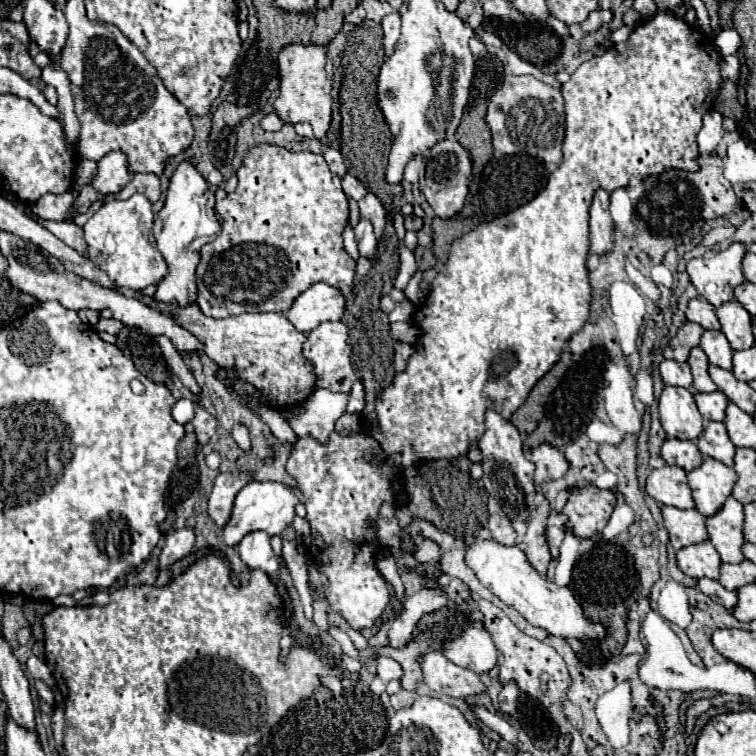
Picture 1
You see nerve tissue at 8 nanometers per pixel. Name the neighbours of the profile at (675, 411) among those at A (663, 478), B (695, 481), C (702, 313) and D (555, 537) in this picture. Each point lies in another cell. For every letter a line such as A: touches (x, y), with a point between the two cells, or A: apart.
A: apart
B: apart
C: apart
D: apart

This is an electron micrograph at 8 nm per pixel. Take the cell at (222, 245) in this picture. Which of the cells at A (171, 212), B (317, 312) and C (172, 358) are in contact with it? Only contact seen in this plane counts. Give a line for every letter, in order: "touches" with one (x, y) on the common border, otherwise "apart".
A: touches (202, 247)
B: touches (309, 287)
C: apart

